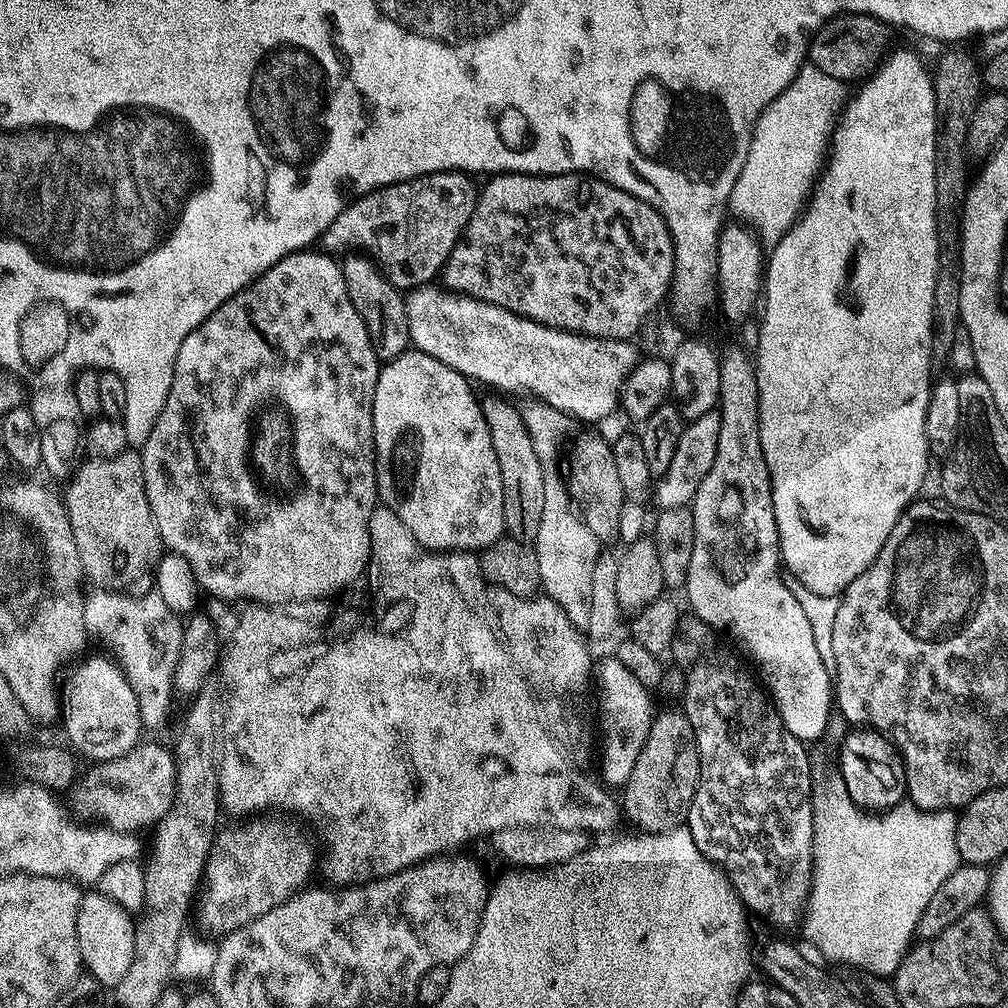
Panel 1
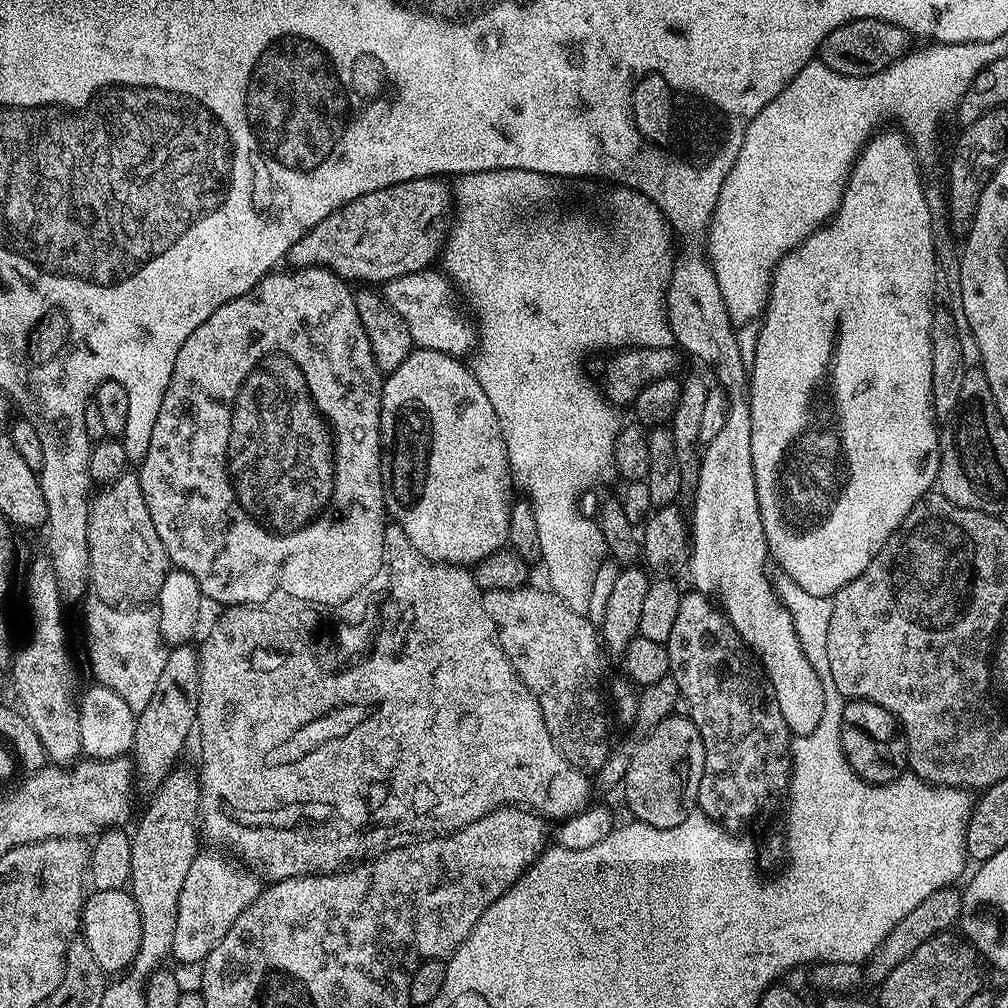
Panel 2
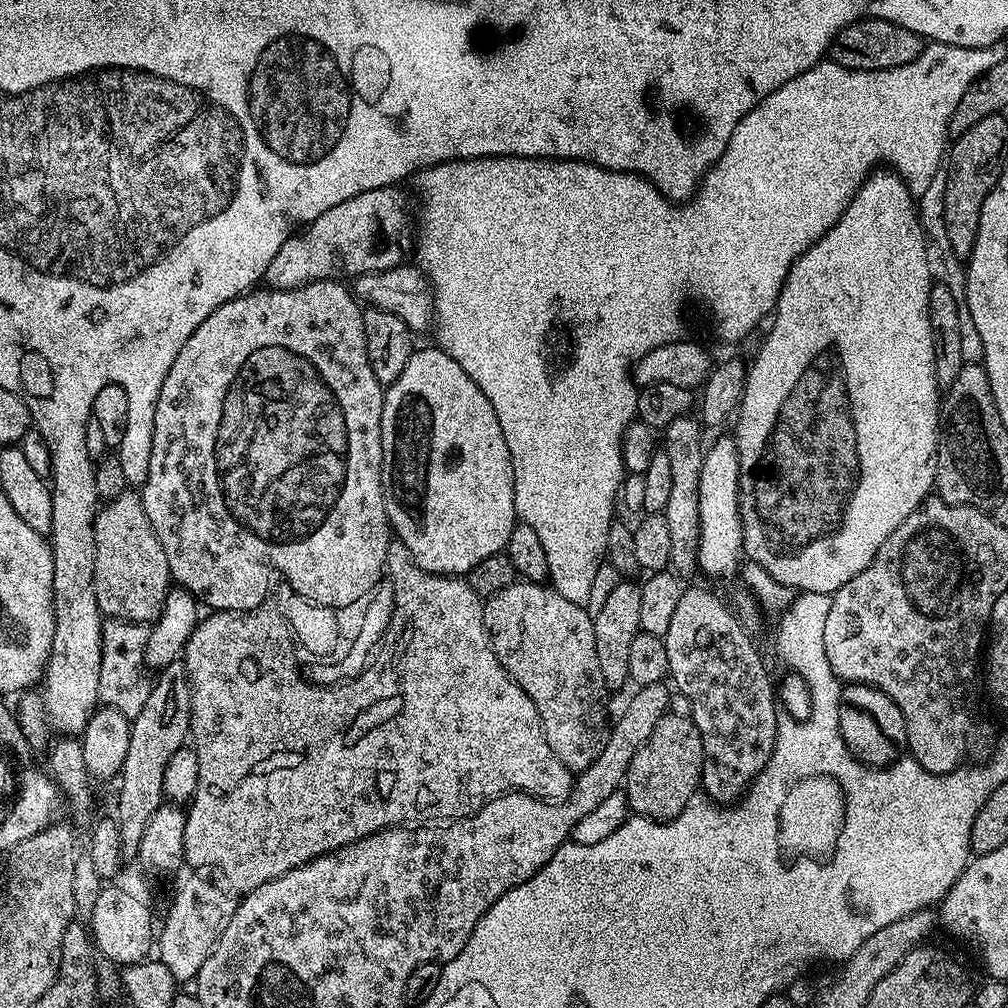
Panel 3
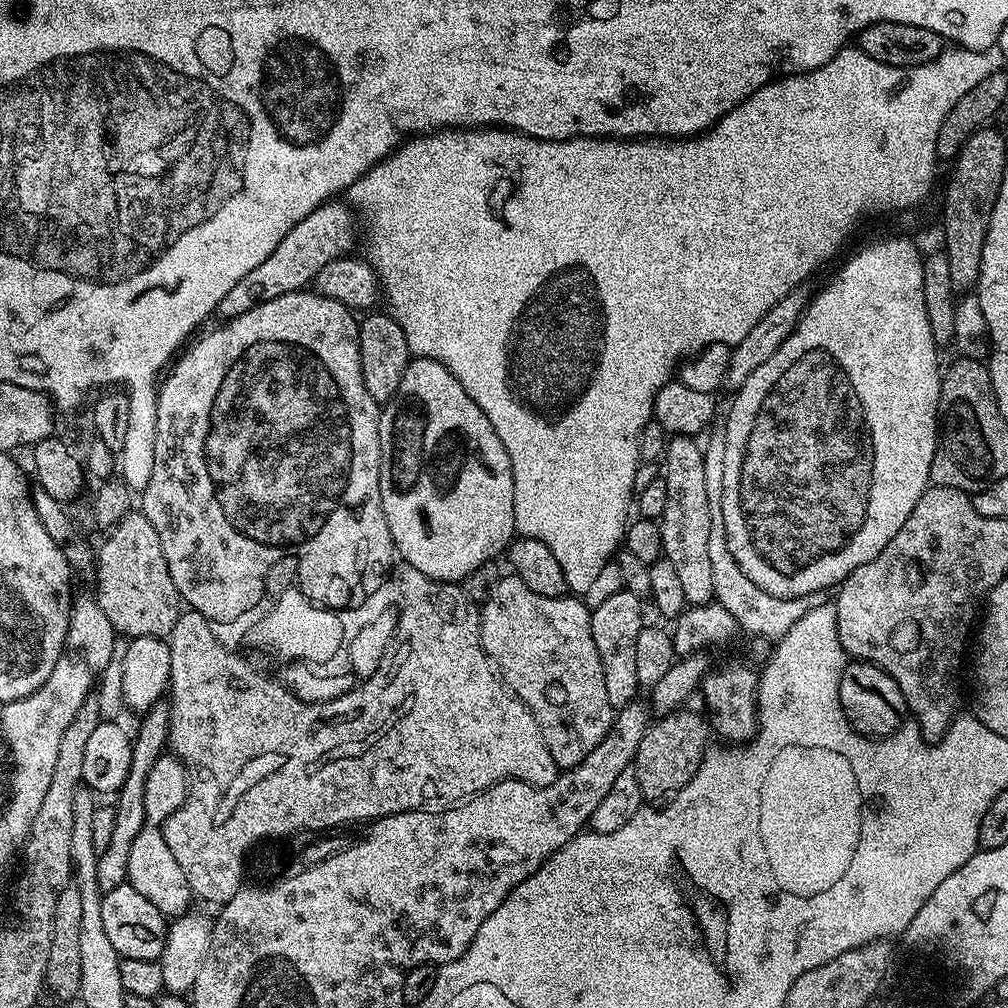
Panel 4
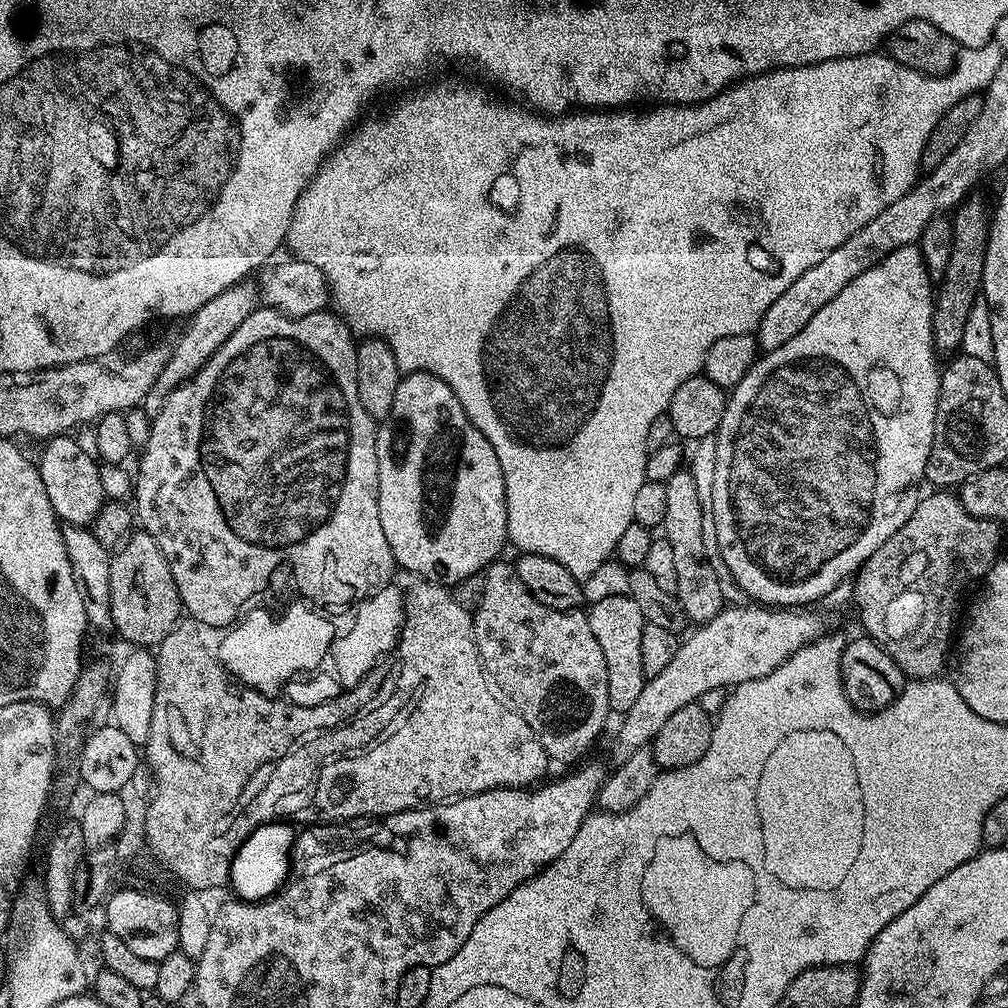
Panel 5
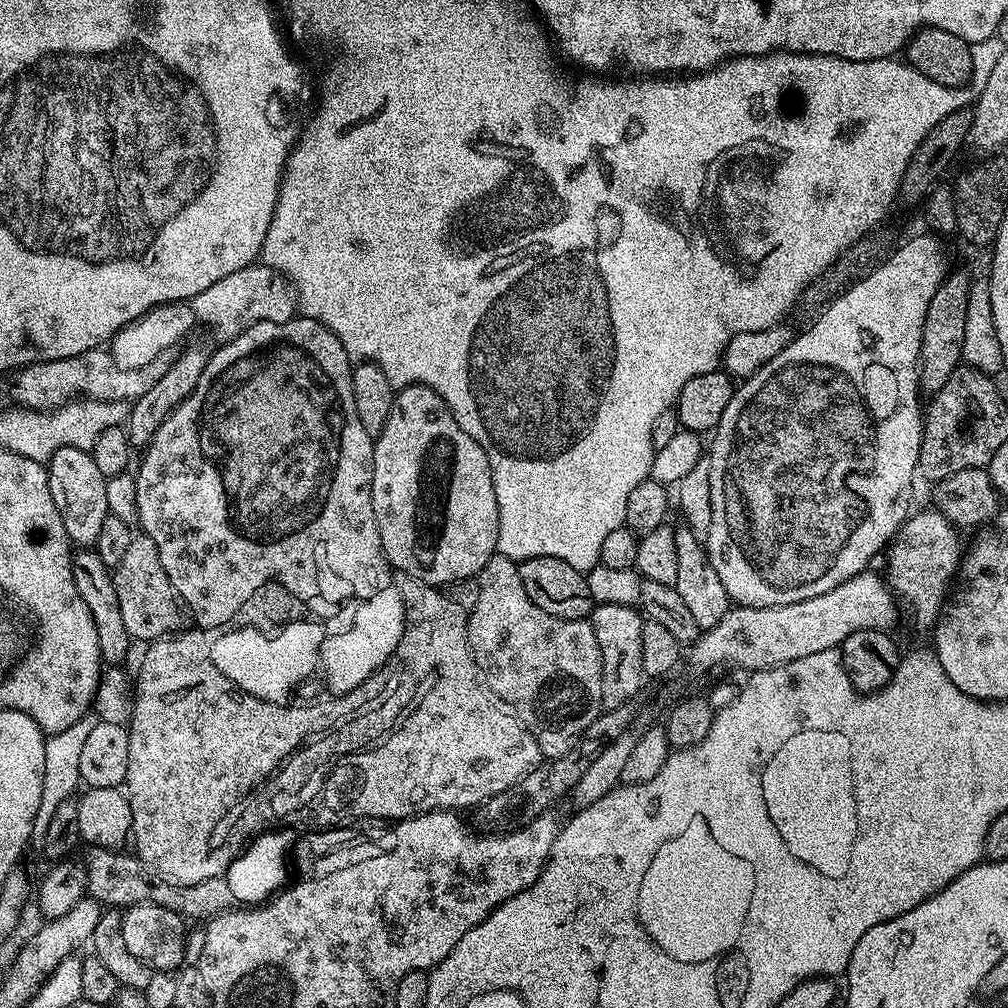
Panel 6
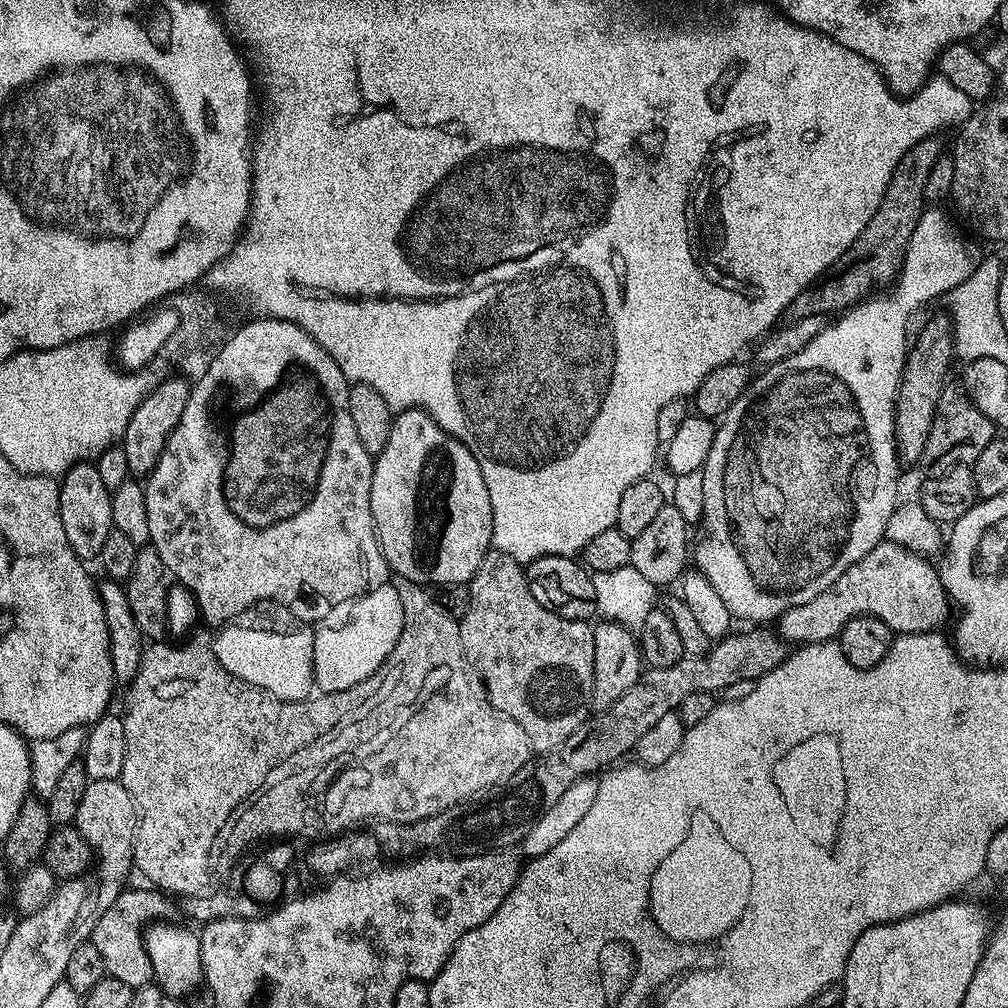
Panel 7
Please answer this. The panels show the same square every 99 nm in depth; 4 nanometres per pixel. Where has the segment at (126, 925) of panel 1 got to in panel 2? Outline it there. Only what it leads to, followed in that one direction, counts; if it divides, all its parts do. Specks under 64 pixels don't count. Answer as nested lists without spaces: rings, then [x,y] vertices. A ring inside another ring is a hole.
[[[122,888],[93,891],[84,901],[80,927],[82,939],[86,946],[90,946],[94,962],[102,966],[104,973],[123,973],[134,962],[134,954],[138,954],[138,942],[142,942],[142,918],[138,914],[138,906],[131,891]]]

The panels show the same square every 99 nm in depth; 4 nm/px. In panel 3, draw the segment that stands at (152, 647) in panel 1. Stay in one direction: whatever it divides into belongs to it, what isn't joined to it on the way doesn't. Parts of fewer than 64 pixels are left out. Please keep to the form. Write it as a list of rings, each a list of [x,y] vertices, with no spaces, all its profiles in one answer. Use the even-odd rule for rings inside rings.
[[[111,618],[101,625],[103,644],[100,650],[96,694],[105,707],[118,710],[129,720],[136,719],[139,711],[145,706],[152,685],[151,677],[147,676],[149,673],[144,662],[145,645],[149,640],[149,631],[147,625]]]

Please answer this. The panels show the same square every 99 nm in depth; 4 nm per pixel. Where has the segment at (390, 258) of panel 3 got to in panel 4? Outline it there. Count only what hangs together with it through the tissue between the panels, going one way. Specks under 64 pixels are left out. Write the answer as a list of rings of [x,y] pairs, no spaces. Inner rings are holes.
[[[340,202],[321,204],[319,208],[306,214],[306,218],[302,218],[302,222],[298,222],[298,226],[294,226],[294,230],[290,230],[290,234],[286,234],[286,238],[282,238],[278,246],[274,246],[274,254],[270,254],[266,262],[254,266],[250,274],[243,276],[230,289],[230,294],[222,297],[218,309],[221,321],[246,314],[246,310],[261,302],[270,302],[270,298],[307,289],[330,261],[347,257],[351,253],[348,251],[356,244],[358,220],[347,203],[336,203]]]

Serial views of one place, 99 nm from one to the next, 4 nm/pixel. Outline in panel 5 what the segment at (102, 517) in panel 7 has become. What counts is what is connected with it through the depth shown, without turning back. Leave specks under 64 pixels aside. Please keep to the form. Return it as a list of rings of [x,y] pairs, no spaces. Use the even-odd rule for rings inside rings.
[[[72,434],[53,436],[40,452],[38,467],[42,486],[46,486],[46,498],[50,498],[50,506],[54,506],[57,517],[65,525],[91,525],[92,519],[106,502],[100,477],[101,465],[91,451],[88,452],[75,440]]]

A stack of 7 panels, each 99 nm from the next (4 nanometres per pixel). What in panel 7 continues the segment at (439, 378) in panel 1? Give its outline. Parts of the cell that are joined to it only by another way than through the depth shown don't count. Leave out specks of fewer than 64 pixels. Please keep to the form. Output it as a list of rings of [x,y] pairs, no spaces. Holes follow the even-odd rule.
[[[406,408],[395,413],[390,438],[386,438],[386,446],[372,466],[370,506],[376,537],[386,562],[402,578],[415,584],[467,584],[494,544],[490,490],[474,454],[420,408]]]

